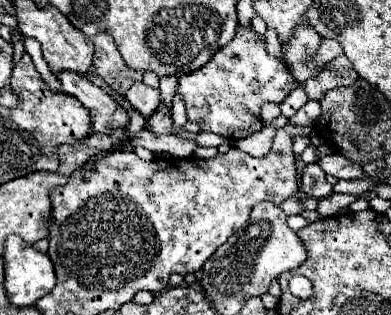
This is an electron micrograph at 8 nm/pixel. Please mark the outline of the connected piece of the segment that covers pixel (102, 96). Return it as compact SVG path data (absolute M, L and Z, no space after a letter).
M61 72L59 82L61 92L75 96L89 110L95 132L107 134L111 128L123 128L129 124L127 112L83 74Z

